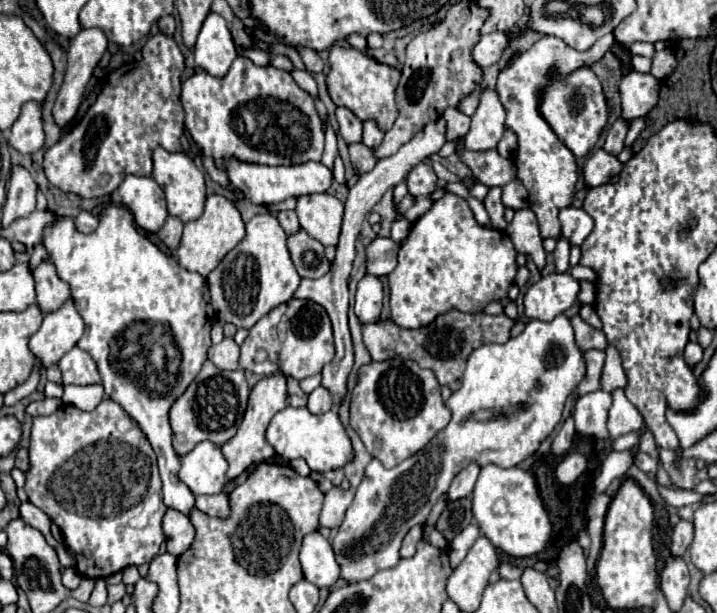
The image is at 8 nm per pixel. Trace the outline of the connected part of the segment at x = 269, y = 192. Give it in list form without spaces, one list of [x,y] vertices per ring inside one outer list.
[[[238,159],[226,161],[226,173],[234,187],[238,187],[242,193],[246,193],[248,201],[254,205],[264,203],[278,203],[288,197],[300,197],[310,193],[326,193],[334,183],[334,173],[320,161],[306,161],[300,165],[288,165],[288,167],[268,167],[268,165],[256,165],[256,163],[242,163]]]

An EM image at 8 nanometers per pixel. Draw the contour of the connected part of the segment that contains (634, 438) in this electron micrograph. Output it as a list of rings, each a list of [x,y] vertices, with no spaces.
[[[631,432],[612,441],[612,448],[616,451],[631,450],[640,442],[640,433]]]

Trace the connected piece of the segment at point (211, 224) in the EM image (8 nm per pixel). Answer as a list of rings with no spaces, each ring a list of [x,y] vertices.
[[[210,195],[206,199],[202,217],[188,221],[184,225],[184,233],[182,233],[180,245],[176,249],[176,259],[178,259],[180,267],[184,267],[188,271],[196,271],[202,277],[208,277],[208,273],[212,269],[216,269],[216,265],[224,259],[224,255],[228,251],[232,251],[244,239],[244,235],[246,235],[244,221],[242,221],[236,205],[222,195]]]

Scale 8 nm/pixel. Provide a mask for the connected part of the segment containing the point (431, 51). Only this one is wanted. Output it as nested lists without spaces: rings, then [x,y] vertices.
[[[476,1],[454,3],[444,19],[430,31],[416,35],[406,49],[406,63],[402,69],[402,79],[396,89],[398,119],[394,127],[384,135],[384,141],[374,149],[376,159],[394,155],[404,143],[408,143],[428,121],[438,121],[446,107],[460,105],[464,93],[472,93],[482,83],[482,69],[472,61],[472,49],[480,41],[480,25],[488,19],[488,9],[480,7]]]

